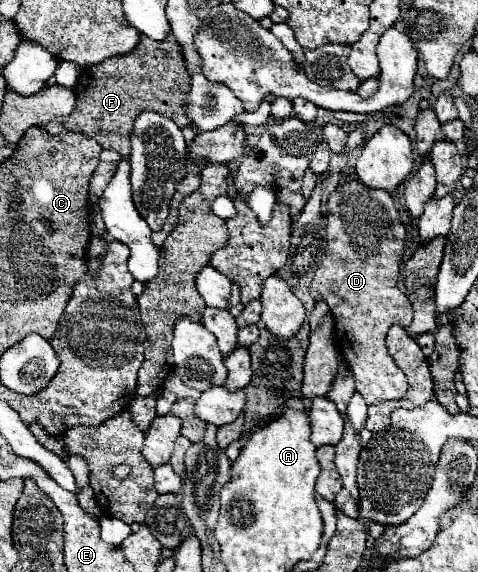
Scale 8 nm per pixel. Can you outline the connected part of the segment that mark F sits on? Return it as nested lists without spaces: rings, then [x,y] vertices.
[[[174,35],[166,41],[152,41],[140,37],[140,43],[126,55],[108,57],[98,65],[86,67],[86,73],[78,79],[78,103],[72,115],[60,117],[44,125],[52,135],[66,131],[78,131],[92,137],[102,149],[112,149],[122,157],[130,155],[130,133],[132,123],[142,111],[156,111],[172,119],[178,127],[188,127],[192,121],[186,117],[184,103],[190,89],[190,73],[182,55],[180,43]]]

